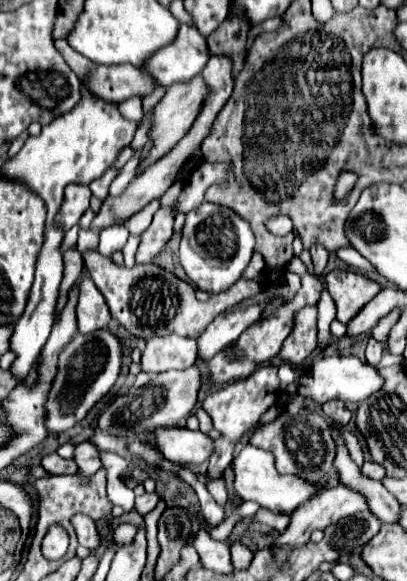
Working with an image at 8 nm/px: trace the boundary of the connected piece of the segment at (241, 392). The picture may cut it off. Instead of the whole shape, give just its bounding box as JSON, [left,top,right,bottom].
[204,365,280,481]

